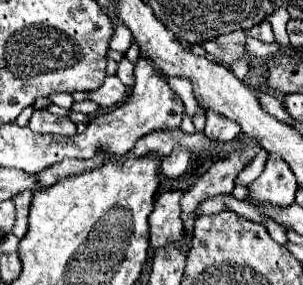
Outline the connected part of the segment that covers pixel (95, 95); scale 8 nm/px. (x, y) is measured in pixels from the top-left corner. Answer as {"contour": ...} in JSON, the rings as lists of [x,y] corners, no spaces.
{"contour":[[[107,76],[101,88],[97,88],[95,92],[89,92],[89,98],[93,102],[97,102],[99,106],[109,108],[109,106],[121,102],[125,98],[125,94],[127,94],[127,88],[123,86],[123,82],[117,76]]]}

